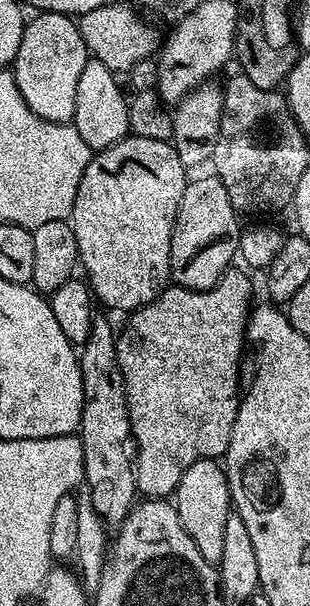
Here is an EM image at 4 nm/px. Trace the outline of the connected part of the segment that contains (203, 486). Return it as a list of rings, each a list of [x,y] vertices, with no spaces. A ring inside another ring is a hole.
[[[218,459],[195,460],[187,472],[179,480],[175,491],[177,515],[187,528],[187,536],[195,540],[195,548],[203,556],[203,560],[219,564],[223,560],[223,532],[227,525],[227,516],[231,512],[229,481],[225,475],[225,467]]]

